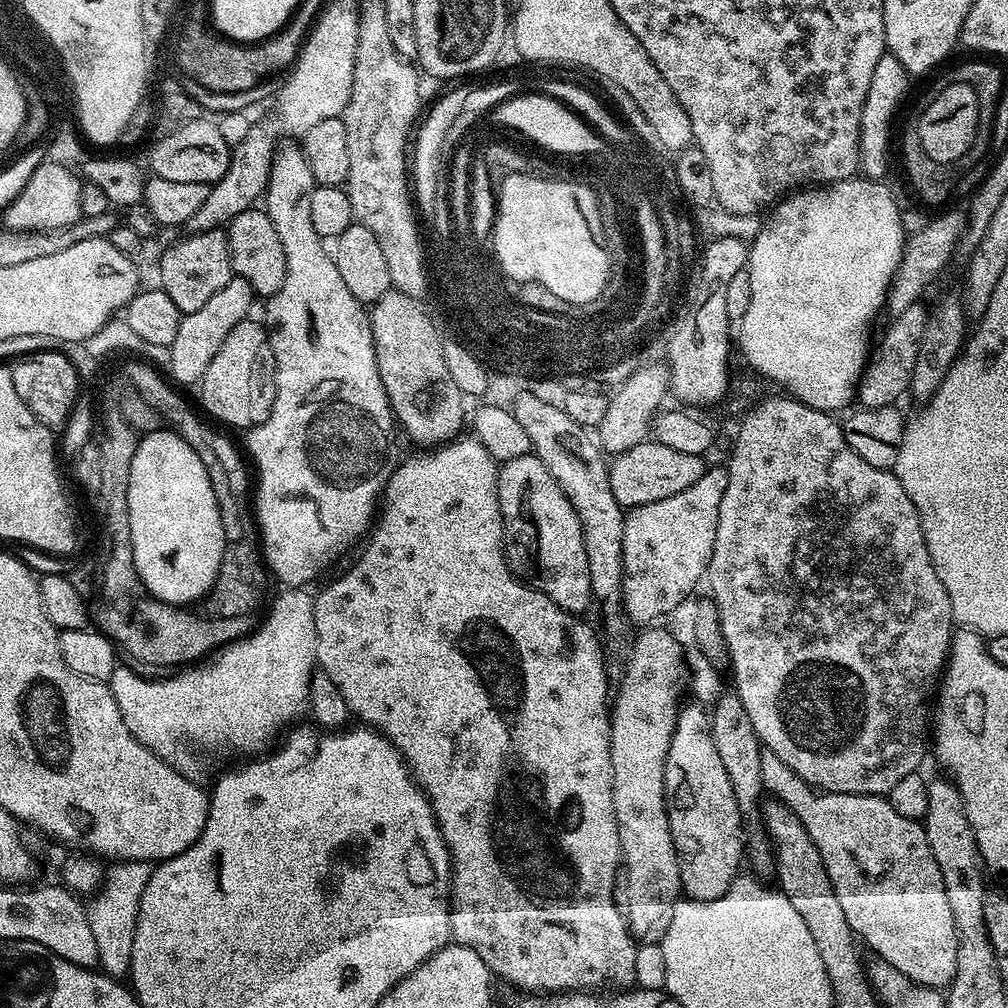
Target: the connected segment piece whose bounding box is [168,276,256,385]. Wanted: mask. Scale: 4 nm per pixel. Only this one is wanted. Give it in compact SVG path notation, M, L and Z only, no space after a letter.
M234 276L231 282L222 290L218 290L201 309L187 312L181 317L177 337L170 346L171 364L168 367L169 375L172 374L171 379L177 385L199 383L206 367L210 366L211 359L218 354L218 349L230 334L230 330L251 315L253 302L256 302L253 288L245 279Z

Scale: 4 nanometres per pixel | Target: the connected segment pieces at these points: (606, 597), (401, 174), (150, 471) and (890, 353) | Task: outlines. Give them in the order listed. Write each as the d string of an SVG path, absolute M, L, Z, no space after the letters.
M516 392L520 400L511 404L510 410L514 418L518 418L522 430L526 430L527 437L532 443L532 452L540 459L542 466L554 474L554 482L566 494L570 506L574 506L574 514L578 514L578 522L582 526L582 538L586 542L586 562L590 562L590 582L592 583L593 601L605 612L608 617L604 624L612 632L620 632L626 625L622 612L622 582L624 581L624 559L622 558L622 534L624 533L625 509L620 507L618 498L614 498L614 490L610 490L608 478L609 461L599 443L594 439L589 429L583 428L570 414L566 414L559 403L552 400L542 401L534 394Z
M376 2L368 9L363 9L350 102L345 106L342 117L346 126L346 142L350 150L346 191L352 203L353 217L359 223L365 224L370 234L374 234L374 238L378 238L378 246L382 246L382 254L386 254L386 266L390 270L392 287L405 288L408 292L419 292L423 288L420 256L417 252L415 232L412 229L412 221L418 216L414 211L413 197L410 195L410 160L406 155L414 125L421 115L419 75L421 76L421 73L417 65L400 56L398 50L394 50L394 42L390 42L390 30L386 30L386 10L383 3Z
M174 430L142 436L130 462L128 506L137 565L164 600L192 606L211 593L226 541L210 476L198 454Z
M917 302L906 306L906 310L895 313L891 317L888 329L880 336L880 341L875 341L871 349L868 362L864 365L864 372L860 375L860 382L856 386L855 399L860 408L881 408L882 406L893 406L900 395L907 393L910 389L910 378L914 374L914 358L918 358L918 345L922 343L922 330L926 330L926 322L930 315L929 309L923 308L923 303Z

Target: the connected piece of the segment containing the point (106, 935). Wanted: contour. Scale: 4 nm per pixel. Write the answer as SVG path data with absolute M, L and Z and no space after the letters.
M122 860L111 867L103 884L89 899L93 900L87 901L86 909L91 933L94 934L99 971L113 980L123 981L132 970L138 906L142 902L142 890L146 890L146 882L150 882L153 865L147 860Z

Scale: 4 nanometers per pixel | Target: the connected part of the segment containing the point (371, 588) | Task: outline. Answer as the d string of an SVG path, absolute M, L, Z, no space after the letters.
M471 434L461 435L459 438L450 440L446 444L433 447L431 450L420 450L417 456L412 456L408 461L397 463L392 470L392 476L384 485L382 493L382 507L378 512L378 524L380 520L380 536L376 536L364 548L360 561L349 572L341 574L337 580L332 580L319 593L315 593L314 599L314 626L316 627L316 663L319 671L324 672L346 702L349 713L356 716L361 725L367 726L372 731L385 736L388 741L400 751L404 757L408 771L412 773L419 788L427 796L432 804L436 815L436 821L440 827L440 833L444 839L444 845L448 848L448 855L452 862L452 879L450 881L450 930L451 939L455 943L466 946L486 962L486 966L492 971L493 977L505 980L516 988L521 988L524 994L551 994L554 992L592 992L600 990L603 984L614 986L616 990L628 990L636 983L634 978L634 954L638 947L637 941L630 935L630 929L625 913L616 905L612 897L612 891L618 884L618 873L622 868L620 854L620 839L618 838L618 826L614 818L614 798L612 797L612 767L610 766L610 688L608 692L608 668L604 665L604 652L600 649L600 640L596 632L588 624L583 624L579 615L562 610L546 594L542 594L537 588L529 588L523 580L513 576L508 567L508 558L504 554L504 523L502 522L502 510L498 502L498 462L476 441Z

